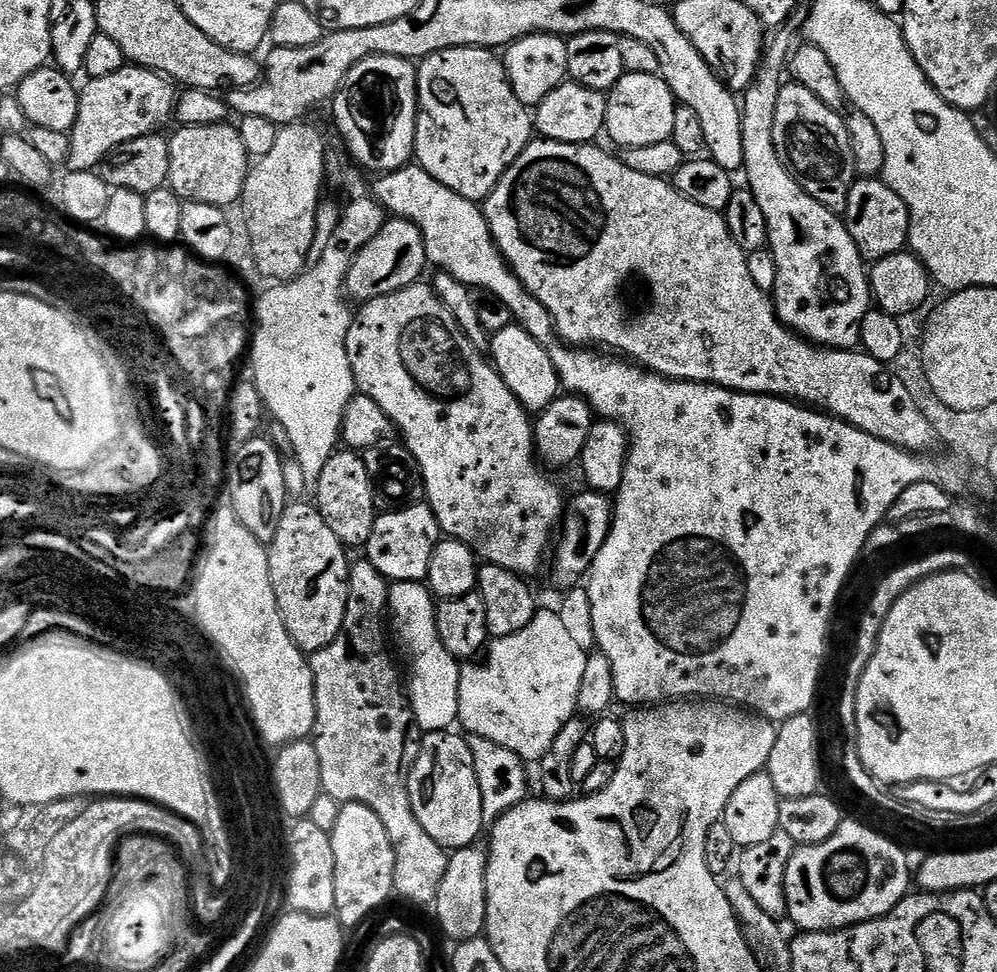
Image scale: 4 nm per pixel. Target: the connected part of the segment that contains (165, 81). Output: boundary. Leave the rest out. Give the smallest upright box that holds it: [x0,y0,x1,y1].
[67,66,178,172]

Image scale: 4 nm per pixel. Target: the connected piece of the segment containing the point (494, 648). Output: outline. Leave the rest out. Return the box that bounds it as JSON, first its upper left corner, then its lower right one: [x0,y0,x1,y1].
[458,610,588,762]

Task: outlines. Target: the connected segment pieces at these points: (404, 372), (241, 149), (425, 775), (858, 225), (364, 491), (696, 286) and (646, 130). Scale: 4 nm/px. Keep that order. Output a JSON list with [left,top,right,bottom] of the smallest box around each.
[[346,282,566,578],[167,123,250,209],[408,731,485,850],[842,178,912,262],[314,450,378,549],[482,138,937,454],[604,72,678,149]]

